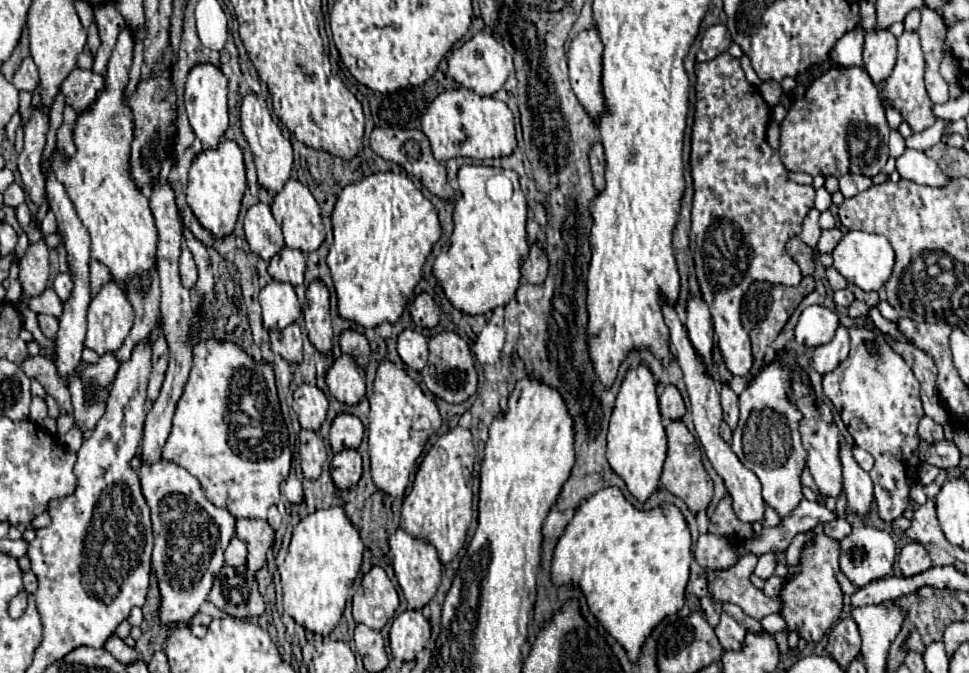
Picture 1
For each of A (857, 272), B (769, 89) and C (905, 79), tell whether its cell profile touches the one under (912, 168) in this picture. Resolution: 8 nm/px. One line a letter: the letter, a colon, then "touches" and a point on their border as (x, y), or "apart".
A: apart
B: apart
C: apart

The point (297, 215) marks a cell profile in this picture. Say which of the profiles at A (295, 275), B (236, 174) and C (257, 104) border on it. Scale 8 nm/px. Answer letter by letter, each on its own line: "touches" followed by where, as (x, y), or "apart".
A: touches (296, 249)
B: apart
C: touches (283, 187)

